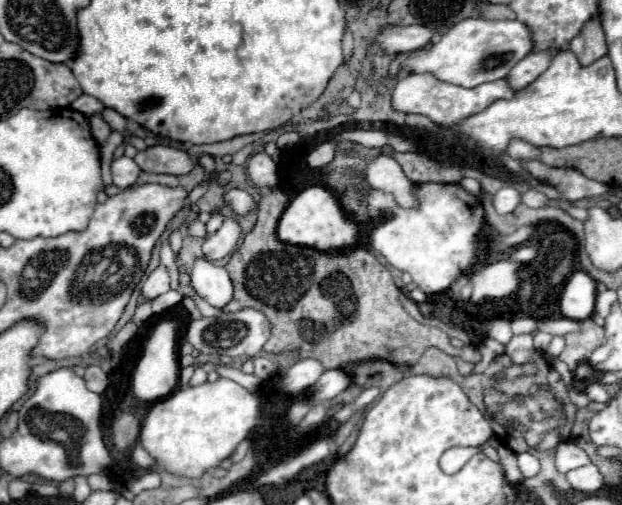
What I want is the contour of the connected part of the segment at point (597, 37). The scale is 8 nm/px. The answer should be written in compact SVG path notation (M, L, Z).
M594 17L582 29L582 35L570 41L568 49L576 55L576 59L582 67L586 67L586 65L598 61L600 57L604 57L606 55L606 39L604 39L604 31L602 31L600 21Z

